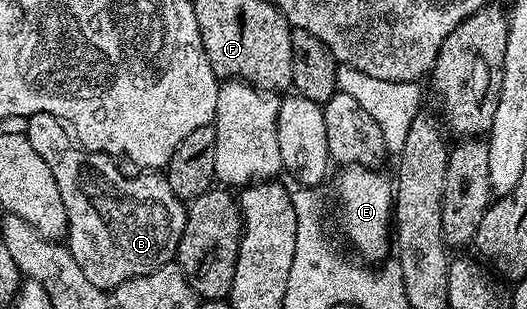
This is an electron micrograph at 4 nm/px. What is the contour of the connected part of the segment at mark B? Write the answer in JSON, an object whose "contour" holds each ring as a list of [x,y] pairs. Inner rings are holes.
{"contour":[[[34,113],[29,117],[26,134],[29,143],[33,143],[33,151],[49,163],[49,171],[53,171],[53,179],[57,179],[57,191],[61,191],[61,203],[65,203],[67,212],[65,244],[93,287],[113,291],[125,283],[125,279],[149,275],[149,271],[157,271],[157,267],[170,265],[176,260],[179,240],[187,222],[187,205],[179,200],[162,172],[139,171],[136,177],[126,177],[106,153],[90,153],[84,149],[69,132],[68,126],[48,113]]]}

